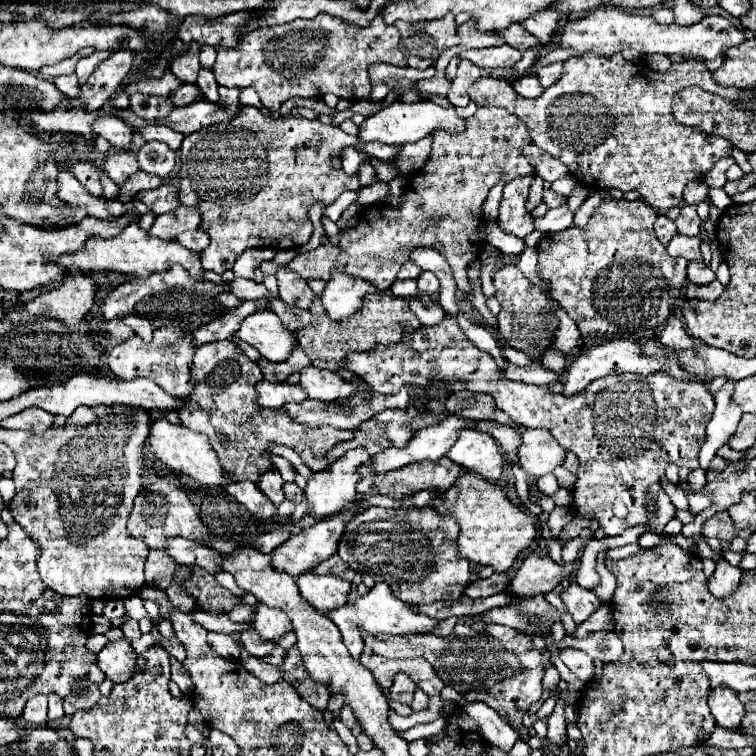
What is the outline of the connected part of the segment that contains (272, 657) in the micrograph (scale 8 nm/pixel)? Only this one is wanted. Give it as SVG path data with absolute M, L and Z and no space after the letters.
M276 648L276 650L272 650L268 656L264 656L262 660L264 660L266 664L272 664L274 668L280 668L280 666L284 664L286 654L288 654L288 650L284 650L284 648Z

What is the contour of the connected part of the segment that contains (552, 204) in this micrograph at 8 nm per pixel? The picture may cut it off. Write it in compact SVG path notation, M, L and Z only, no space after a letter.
M544 190L542 202L544 202L548 208L558 208L558 206L564 204L564 196L560 196L560 194L552 192L552 190Z

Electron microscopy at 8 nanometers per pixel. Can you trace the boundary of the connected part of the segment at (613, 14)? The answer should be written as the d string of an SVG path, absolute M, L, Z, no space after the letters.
M596 8L586 18L568 22L564 32L560 34L560 46L562 48L574 48L578 52L606 52L616 54L624 48L632 48L640 54L678 54L682 58L694 58L698 62L704 62L710 70L722 66L724 50L730 46L738 46L744 40L744 30L740 32L736 26L730 24L728 18L722 16L704 16L704 20L692 24L692 26L678 26L658 24L652 16L640 16L640 14L628 14L618 8Z

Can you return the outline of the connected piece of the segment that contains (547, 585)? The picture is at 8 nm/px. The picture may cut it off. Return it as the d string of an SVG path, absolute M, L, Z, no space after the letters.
M528 554L528 558L518 568L514 580L510 582L510 594L518 598L530 598L536 594L548 594L566 576L573 572L573 562L556 564L548 554Z

